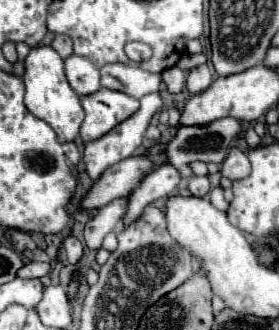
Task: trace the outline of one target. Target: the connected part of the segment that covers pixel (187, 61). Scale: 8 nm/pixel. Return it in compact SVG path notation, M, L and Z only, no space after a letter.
M197 53L197 55L183 55L181 59L179 59L179 63L177 63L177 67L179 69L183 69L183 71L187 71L187 69L193 69L193 67L197 67L197 65L203 65L203 63L207 63L207 57L203 55L203 53Z

